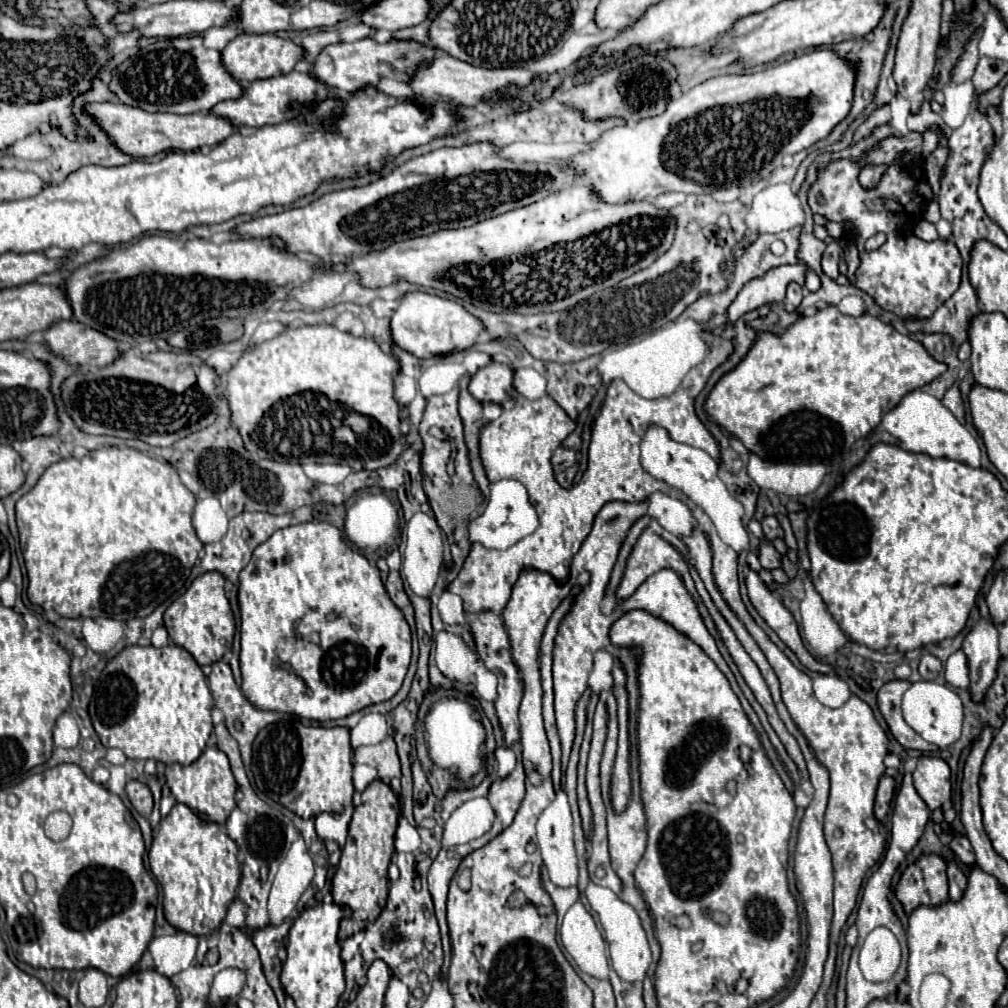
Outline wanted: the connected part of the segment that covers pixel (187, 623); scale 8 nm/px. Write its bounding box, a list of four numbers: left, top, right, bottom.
[163,572,235,666]

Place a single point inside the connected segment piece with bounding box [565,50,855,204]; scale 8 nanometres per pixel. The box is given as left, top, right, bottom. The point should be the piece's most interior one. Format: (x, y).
(693, 147)

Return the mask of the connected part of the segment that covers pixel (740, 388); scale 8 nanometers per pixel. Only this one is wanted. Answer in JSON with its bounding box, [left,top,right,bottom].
[703,306,947,464]

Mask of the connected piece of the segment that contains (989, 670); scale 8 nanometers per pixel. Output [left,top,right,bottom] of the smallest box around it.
[963,618,999,702]

